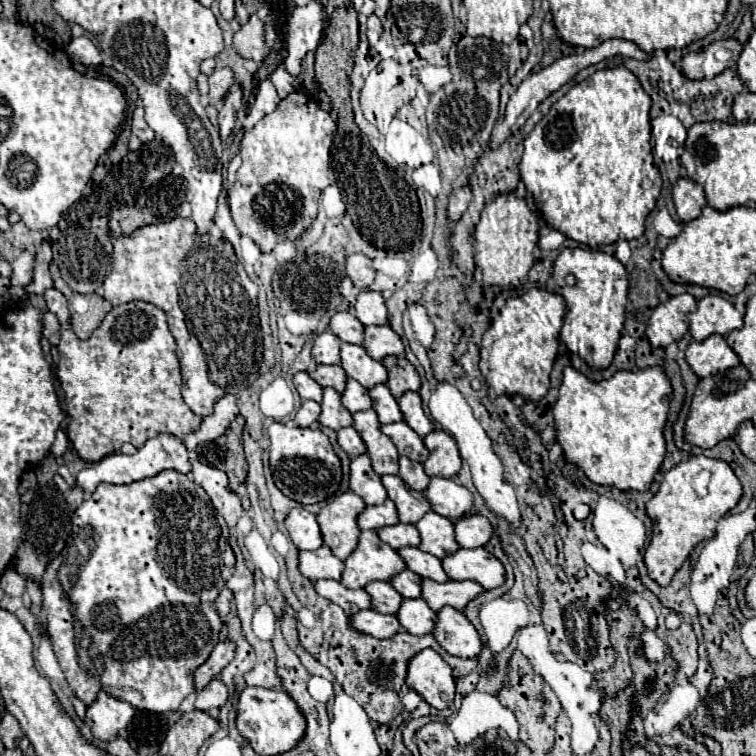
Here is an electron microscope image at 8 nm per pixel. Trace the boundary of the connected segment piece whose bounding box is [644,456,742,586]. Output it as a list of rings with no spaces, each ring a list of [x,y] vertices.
[[[690,456],[668,470],[660,482],[660,490],[646,504],[652,520],[652,540],[644,554],[644,564],[652,580],[668,586],[672,576],[684,564],[688,554],[704,540],[716,534],[718,520],[732,510],[742,496],[742,484],[728,462],[706,456]]]

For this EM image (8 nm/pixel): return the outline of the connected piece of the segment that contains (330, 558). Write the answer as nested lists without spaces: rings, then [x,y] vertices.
[[[320,546],[312,552],[300,552],[300,572],[310,580],[332,578],[340,580],[344,562],[338,560],[328,546]]]

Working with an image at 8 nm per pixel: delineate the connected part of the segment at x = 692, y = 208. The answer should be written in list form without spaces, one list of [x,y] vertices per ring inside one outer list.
[[[680,178],[674,184],[672,198],[674,198],[678,218],[682,222],[690,222],[690,220],[698,218],[702,214],[702,208],[708,204],[706,196],[704,196],[704,188],[690,178]]]

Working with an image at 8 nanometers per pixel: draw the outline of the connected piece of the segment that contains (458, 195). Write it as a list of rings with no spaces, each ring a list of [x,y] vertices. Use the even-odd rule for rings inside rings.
[[[466,186],[466,188],[460,188],[460,190],[456,190],[454,194],[450,194],[448,218],[450,218],[452,222],[456,222],[456,220],[462,216],[462,212],[466,210],[466,206],[468,206],[470,198],[472,198],[472,192],[470,192],[470,188],[468,188],[468,186]]]

